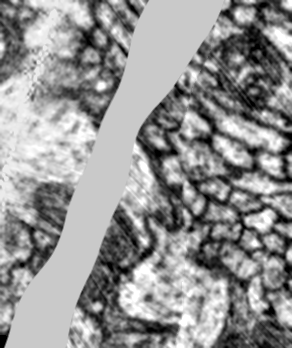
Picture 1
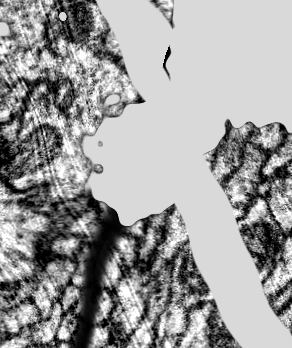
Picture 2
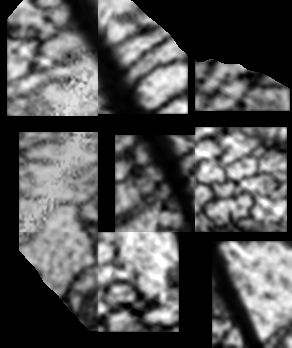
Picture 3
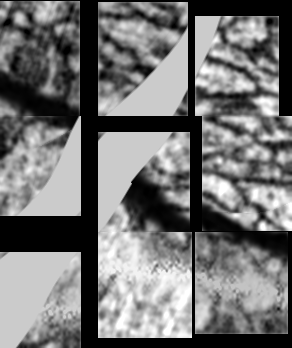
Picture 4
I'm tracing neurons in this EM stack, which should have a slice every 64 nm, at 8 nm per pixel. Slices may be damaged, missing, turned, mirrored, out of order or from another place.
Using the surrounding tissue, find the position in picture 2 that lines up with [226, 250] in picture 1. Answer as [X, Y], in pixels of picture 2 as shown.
[64, 271]

